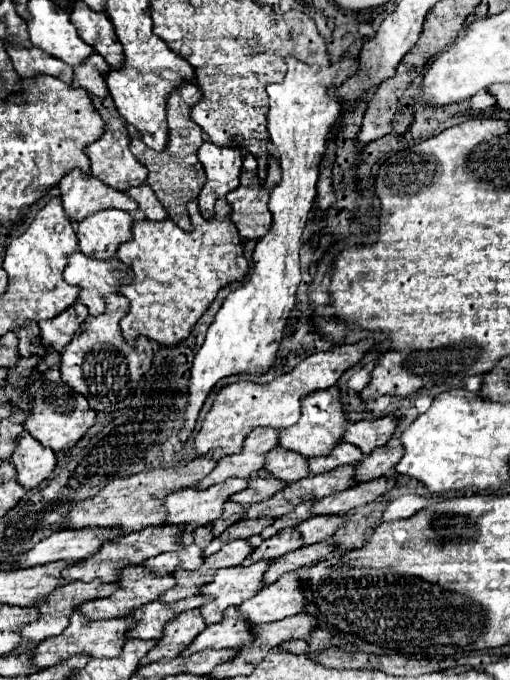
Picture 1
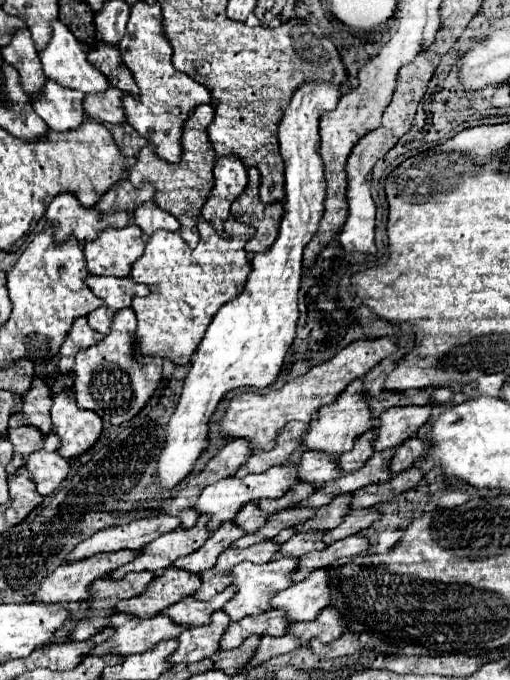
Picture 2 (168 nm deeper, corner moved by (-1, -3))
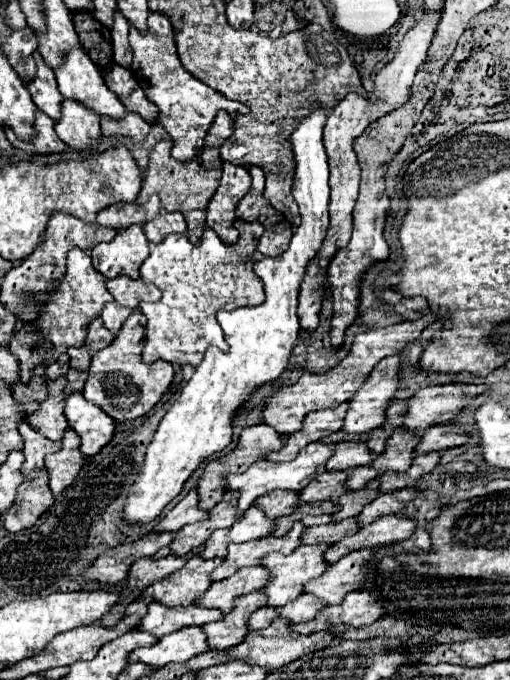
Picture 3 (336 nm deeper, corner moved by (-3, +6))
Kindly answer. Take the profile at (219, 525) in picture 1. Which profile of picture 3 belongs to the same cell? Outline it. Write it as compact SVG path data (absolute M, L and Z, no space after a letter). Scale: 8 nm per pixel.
M269 492L261 496L261 500L255 500L255 506L273 520L289 516L299 506L299 492Z

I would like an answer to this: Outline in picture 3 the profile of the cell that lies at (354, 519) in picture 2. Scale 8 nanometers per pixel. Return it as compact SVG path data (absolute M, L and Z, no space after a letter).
M403 488L403 490L395 490L389 494L379 494L373 502L369 502L363 512L357 516L359 526L363 524L371 524L381 516L387 514L397 514L399 510L403 510L411 500L415 500L417 490L415 488Z

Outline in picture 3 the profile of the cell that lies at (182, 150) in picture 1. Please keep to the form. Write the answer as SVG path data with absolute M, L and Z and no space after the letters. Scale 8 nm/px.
M219 112L213 126L209 128L207 136L205 136L205 144L197 156L197 160L191 162L181 162L177 164L175 158L171 156L161 156L161 152L153 152L151 160L149 160L149 168L145 172L145 180L143 180L143 190L139 194L137 200L141 200L141 206L147 202L147 194L157 194L161 198L161 204L167 212L181 212L185 216L187 222L187 238L197 244L201 242L203 230L207 228L205 224L205 212L207 212L207 204L211 200L211 196L215 194L219 180L221 180L221 156L219 156L219 148L221 144L233 134L233 116Z

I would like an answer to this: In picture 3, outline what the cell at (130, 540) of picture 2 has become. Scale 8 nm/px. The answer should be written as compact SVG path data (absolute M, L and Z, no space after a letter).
M191 488L189 494L181 502L177 502L177 506L157 524L155 530L159 530L159 532L167 532L167 530L169 532L177 532L177 530L181 530L187 524L205 520L207 516L209 516L209 512L205 512L205 510L199 508L197 488Z

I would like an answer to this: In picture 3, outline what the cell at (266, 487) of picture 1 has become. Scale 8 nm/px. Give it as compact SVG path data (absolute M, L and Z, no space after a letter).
M325 472L321 476L317 476L317 480L313 480L313 484L305 486L299 496L301 502L317 502L317 500L331 500L331 498L339 498L343 494L349 492L349 488L345 486L349 478L349 472Z

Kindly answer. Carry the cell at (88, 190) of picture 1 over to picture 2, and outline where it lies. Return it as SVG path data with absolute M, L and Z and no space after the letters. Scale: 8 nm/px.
M59 193L45 217L49 221L57 221L59 229L55 239L65 241L69 237L69 231L79 243L87 243L95 239L95 233L99 233L101 227L113 225L113 227L125 227L129 225L129 213L127 211L111 211L111 213L101 213L95 207L83 207L73 193Z

